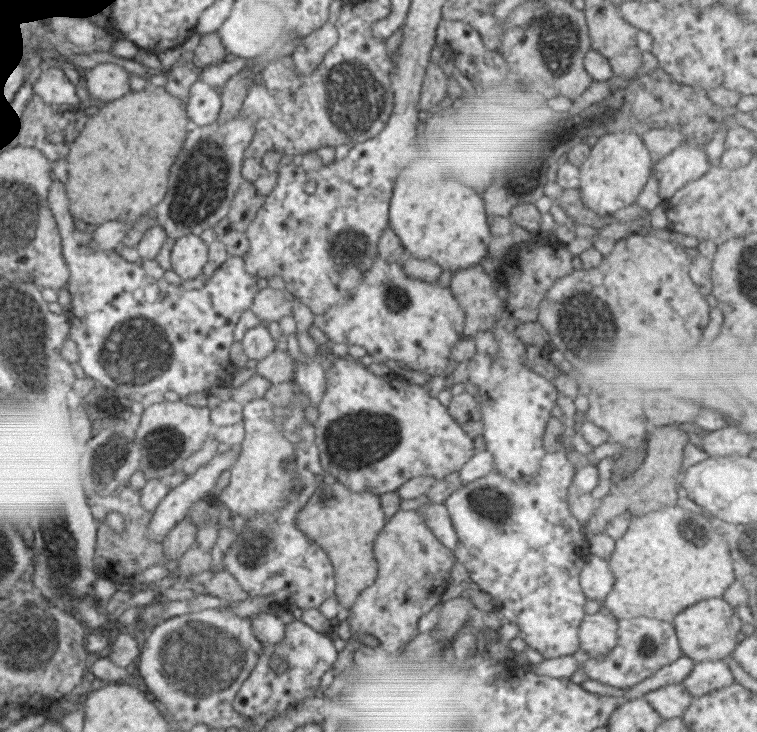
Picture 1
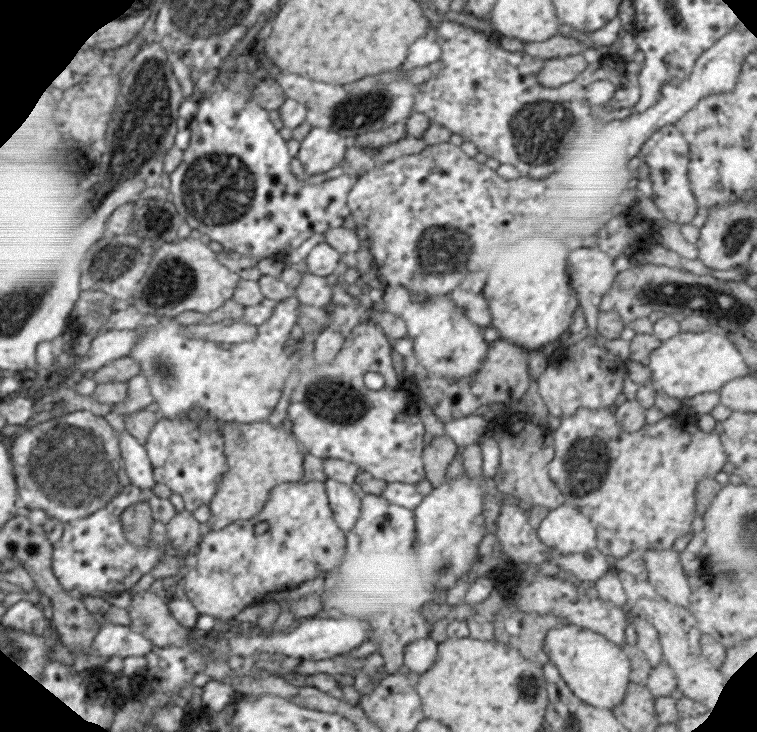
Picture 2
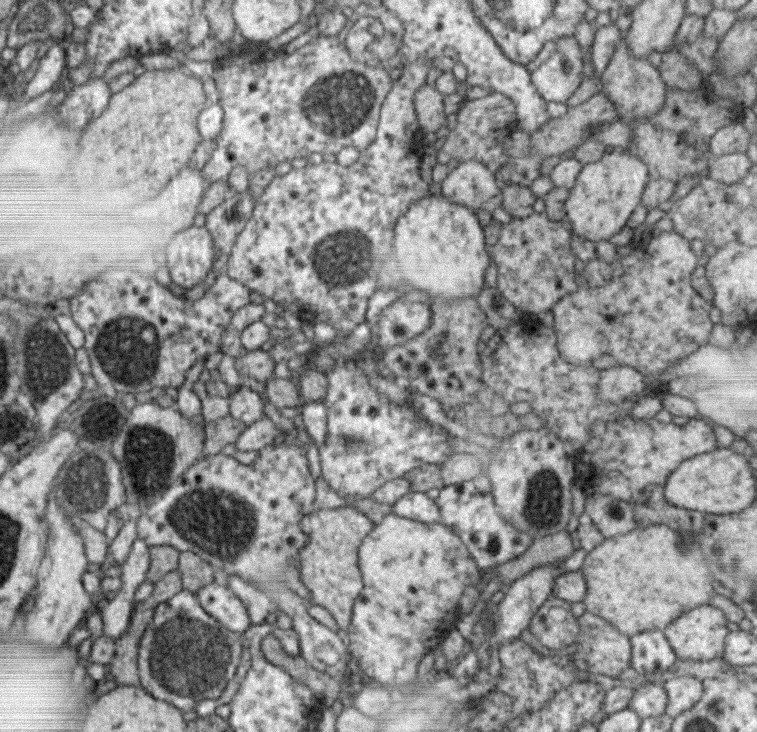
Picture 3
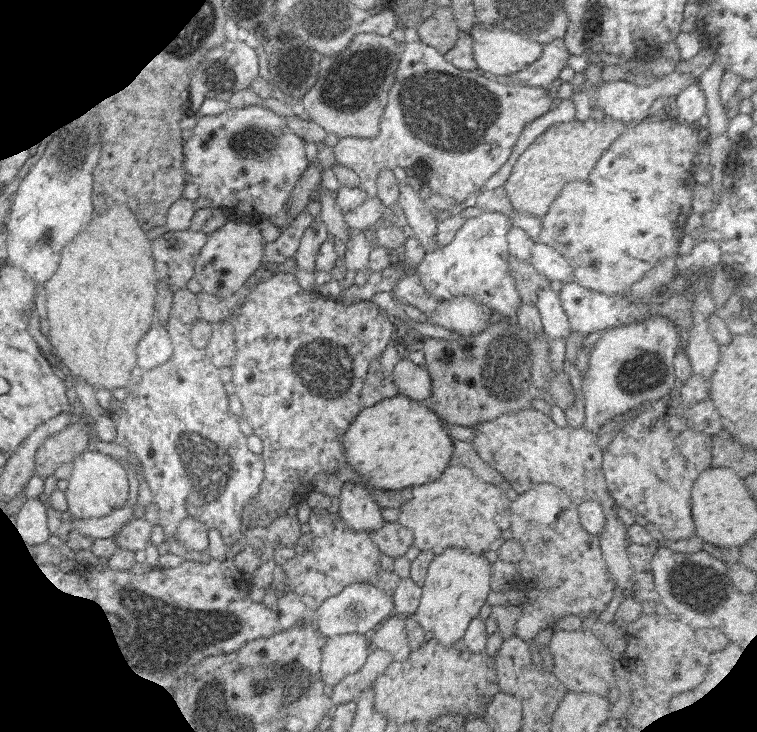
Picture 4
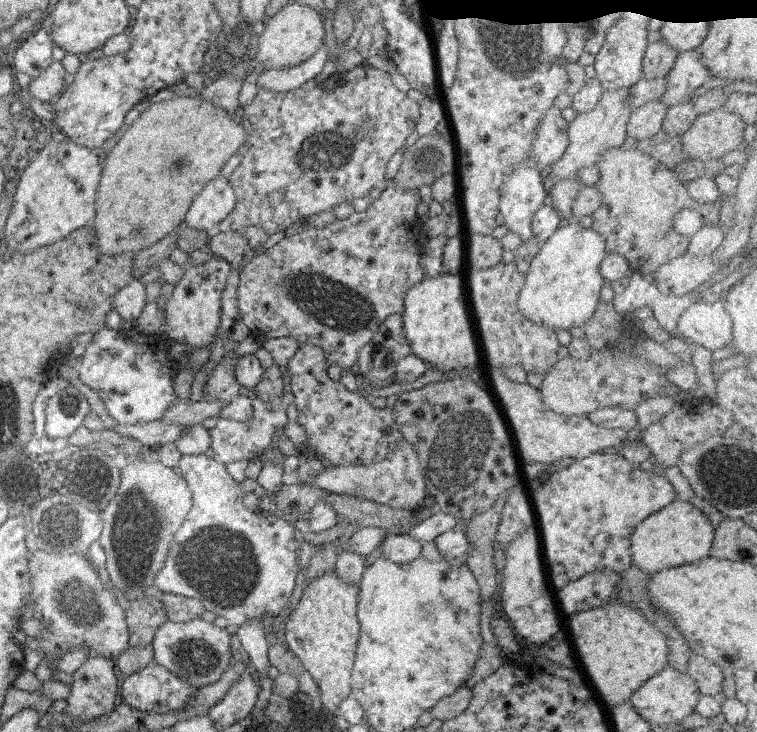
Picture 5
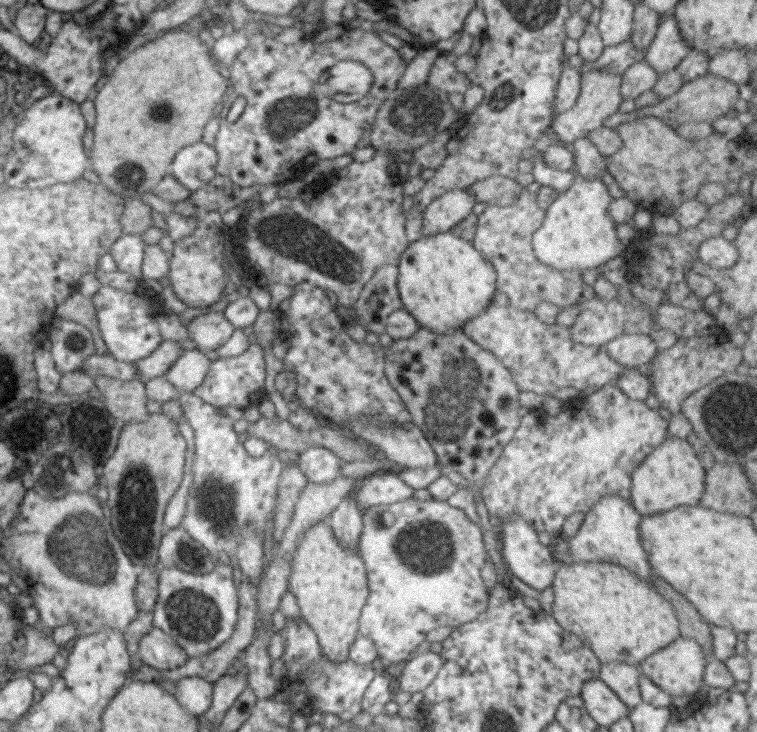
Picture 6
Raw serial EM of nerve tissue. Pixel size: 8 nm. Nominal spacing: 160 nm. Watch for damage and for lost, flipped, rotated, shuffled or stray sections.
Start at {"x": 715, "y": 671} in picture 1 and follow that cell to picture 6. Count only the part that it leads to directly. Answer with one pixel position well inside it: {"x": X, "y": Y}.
{"x": 649, "y": 723}

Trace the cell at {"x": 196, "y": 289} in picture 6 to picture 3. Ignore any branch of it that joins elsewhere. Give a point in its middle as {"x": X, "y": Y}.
{"x": 190, "y": 255}

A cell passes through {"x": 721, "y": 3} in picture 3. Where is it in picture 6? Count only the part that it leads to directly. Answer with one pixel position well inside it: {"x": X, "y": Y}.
{"x": 668, "y": 49}

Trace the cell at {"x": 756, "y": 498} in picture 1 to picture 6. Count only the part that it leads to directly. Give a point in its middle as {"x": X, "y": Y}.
{"x": 673, "y": 474}

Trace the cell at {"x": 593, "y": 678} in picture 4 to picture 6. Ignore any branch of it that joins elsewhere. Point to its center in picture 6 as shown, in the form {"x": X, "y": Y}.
{"x": 720, "y": 253}

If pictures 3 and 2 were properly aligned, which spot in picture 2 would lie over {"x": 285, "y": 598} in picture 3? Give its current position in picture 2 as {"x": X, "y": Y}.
{"x": 179, "y": 477}

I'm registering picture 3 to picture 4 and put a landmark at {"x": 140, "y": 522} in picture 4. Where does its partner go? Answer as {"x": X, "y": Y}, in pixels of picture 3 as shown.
{"x": 325, "y": 11}

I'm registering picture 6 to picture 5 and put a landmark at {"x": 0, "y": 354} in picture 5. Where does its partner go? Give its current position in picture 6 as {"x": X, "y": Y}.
{"x": 2, "y": 300}

